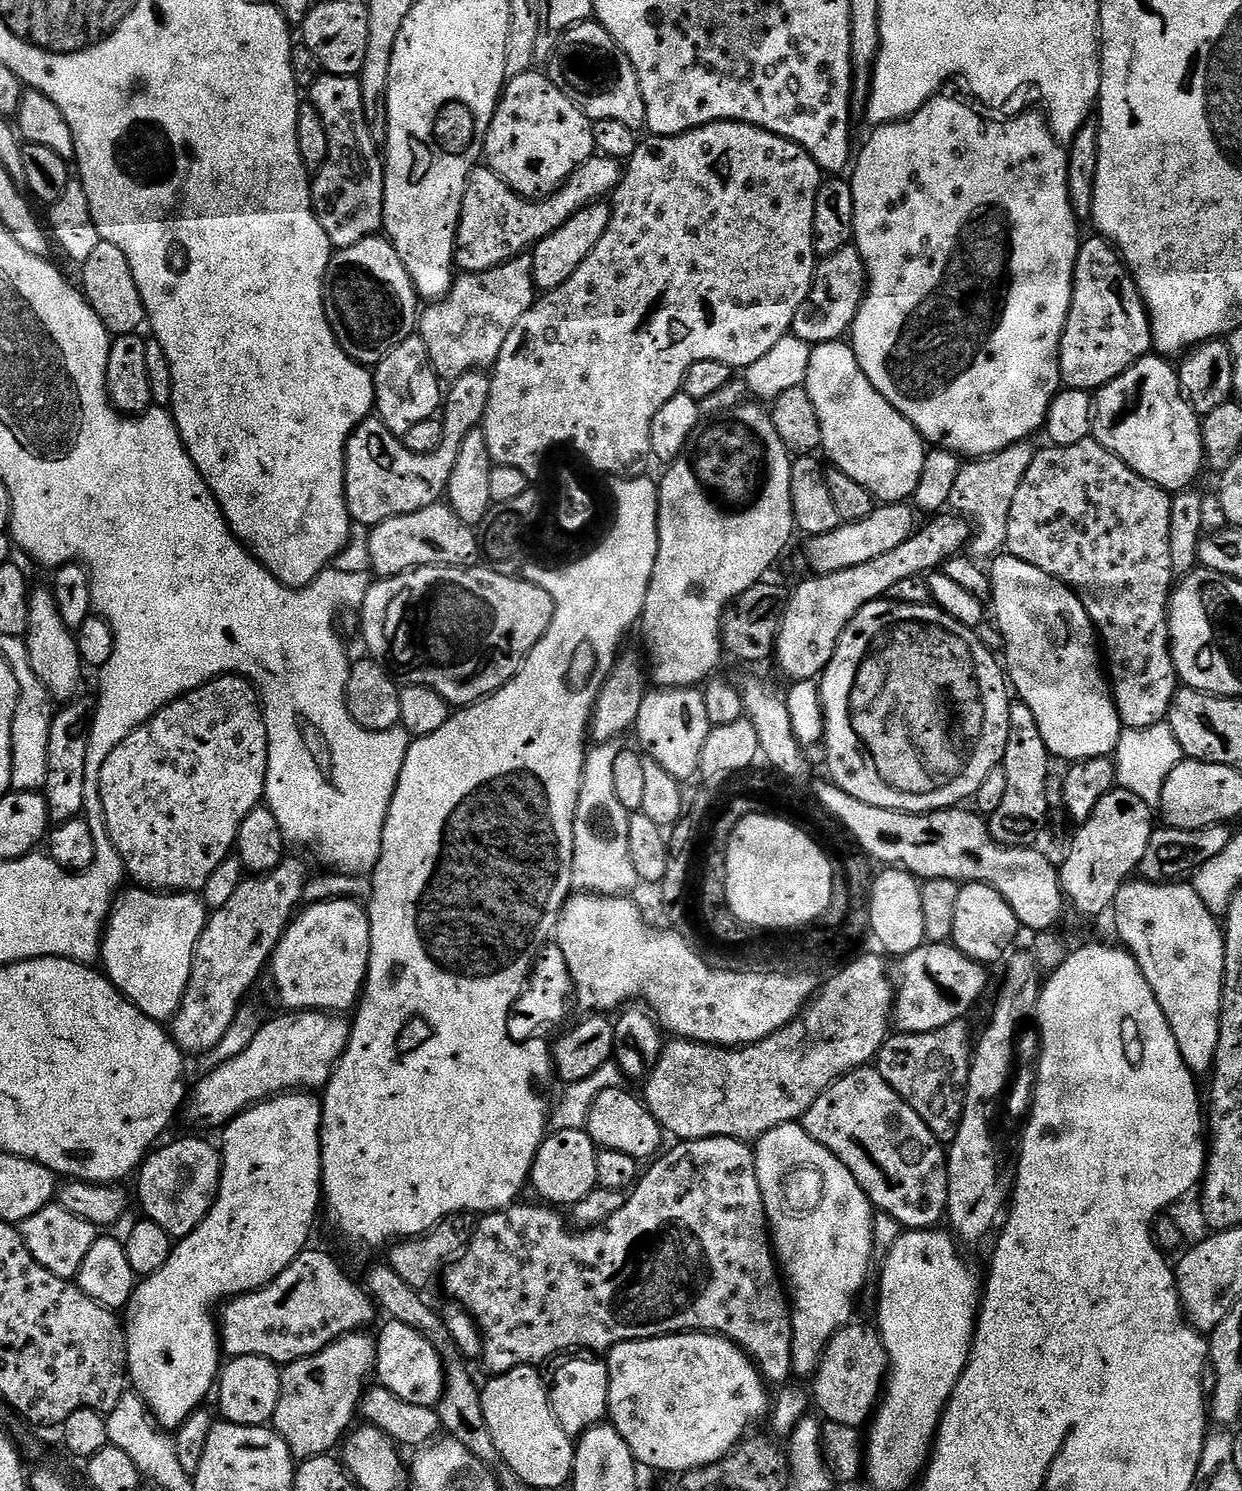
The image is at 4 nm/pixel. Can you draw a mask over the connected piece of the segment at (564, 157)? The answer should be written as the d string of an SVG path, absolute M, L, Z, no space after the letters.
M533 70L523 72L520 76L513 76L504 85L500 100L496 104L496 113L484 135L482 156L487 167L497 176L501 176L506 183L525 198L543 198L551 196L564 179L571 174L586 158L596 152L596 143L592 133L592 121L581 108L576 105L554 82L548 80L543 71Z

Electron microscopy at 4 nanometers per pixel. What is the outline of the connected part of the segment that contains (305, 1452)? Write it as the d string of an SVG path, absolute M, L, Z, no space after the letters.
M367 1331L352 1332L326 1345L321 1352L295 1360L287 1365L280 1374L280 1397L270 1424L277 1434L284 1439L297 1461L309 1460L315 1456L326 1456L333 1451L332 1447L341 1443L342 1437L353 1427L357 1419L360 1398L366 1391L364 1379L374 1372L376 1363L376 1336Z

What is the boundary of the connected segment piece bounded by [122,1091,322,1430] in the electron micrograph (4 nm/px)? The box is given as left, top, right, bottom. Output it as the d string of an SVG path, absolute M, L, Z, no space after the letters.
M303 1091L294 1092L291 1094L281 1094L279 1096L272 1097L271 1100L265 1100L262 1104L254 1104L252 1107L246 1109L245 1112L240 1113L239 1116L235 1116L231 1122L223 1129L222 1135L224 1135L224 1148L222 1144L222 1167L220 1170L220 1193L216 1196L214 1206L206 1214L206 1218L195 1228L188 1236L181 1236L175 1241L170 1258L166 1262L166 1266L162 1266L162 1270L158 1270L150 1277L141 1279L137 1283L136 1288L132 1291L132 1300L128 1303L126 1309L126 1315L123 1317L122 1323L124 1326L124 1336L128 1339L128 1380L134 1387L135 1395L140 1396L144 1400L144 1405L148 1407L148 1411L152 1413L152 1419L165 1430L175 1430L182 1426L182 1422L186 1422L186 1418L190 1418L190 1414L196 1412L197 1408L201 1407L205 1403L204 1399L208 1396L208 1391L213 1391L214 1385L217 1383L220 1370L222 1367L222 1349L220 1346L219 1333L218 1333L218 1320L214 1315L214 1308L212 1312L212 1304L219 1305L221 1302L227 1302L238 1296L245 1296L248 1292L259 1292L260 1289L268 1285L271 1280L277 1280L282 1273L290 1267L296 1259L299 1258L300 1253L305 1251L309 1247L308 1239L312 1236L312 1227L316 1224L316 1211L322 1208L322 1154L320 1153L320 1126L322 1123L322 1104L319 1099L316 1100L312 1094L305 1094Z

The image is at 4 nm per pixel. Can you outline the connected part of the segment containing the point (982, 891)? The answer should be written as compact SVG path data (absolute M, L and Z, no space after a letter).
M988 884L963 885L958 894L958 903L954 909L954 928L952 930L951 945L971 960L985 966L993 966L1009 955L1016 935L1021 935L1022 929L1014 910L1002 894Z

